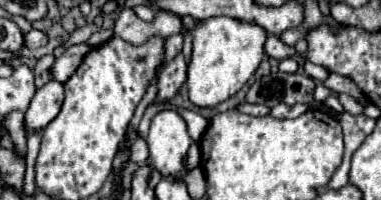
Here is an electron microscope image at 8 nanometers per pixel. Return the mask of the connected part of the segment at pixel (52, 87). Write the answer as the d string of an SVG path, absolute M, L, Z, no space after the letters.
M47 82L39 88L25 110L25 130L27 134L35 134L43 130L61 110L63 104L63 84L61 82Z

